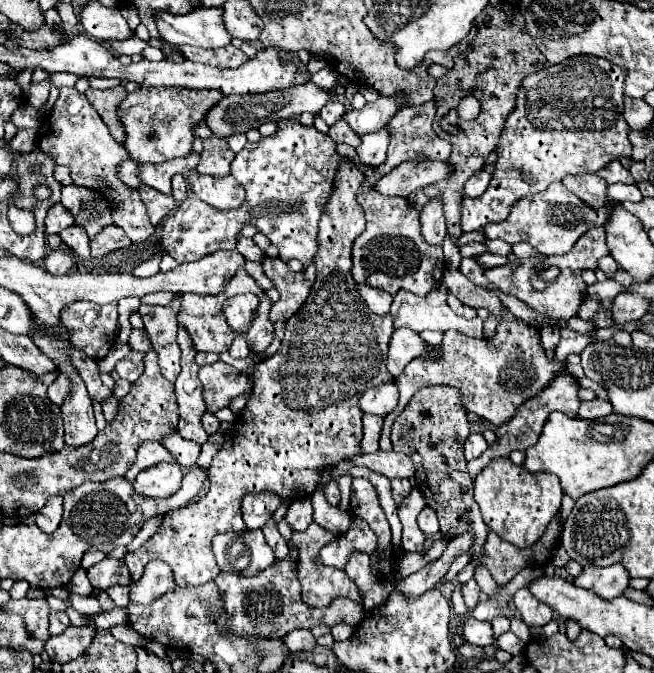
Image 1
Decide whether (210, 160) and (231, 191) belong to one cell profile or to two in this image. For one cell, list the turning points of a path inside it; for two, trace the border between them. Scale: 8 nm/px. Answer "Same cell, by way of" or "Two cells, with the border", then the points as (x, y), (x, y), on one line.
Two cells, with the border (195, 172), (201, 175), (212, 175), (217, 177), (231, 175)

